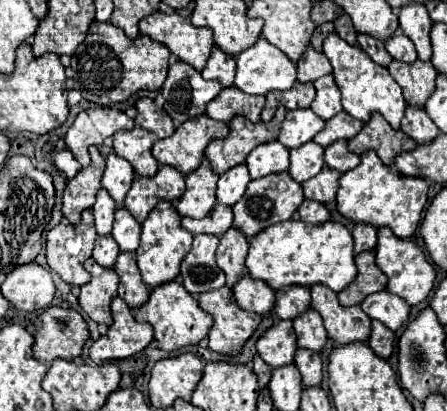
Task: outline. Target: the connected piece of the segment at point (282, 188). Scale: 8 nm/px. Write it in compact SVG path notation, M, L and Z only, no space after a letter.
M288 171L272 173L272 175L266 175L266 177L254 179L254 181L248 183L246 193L242 195L242 199L232 207L234 209L234 223L232 225L242 229L242 233L250 239L250 237L254 237L256 233L260 233L262 229L266 229L274 223L292 219L294 211L300 207L302 201L304 201L302 187L300 187L298 181L294 181L290 177Z

